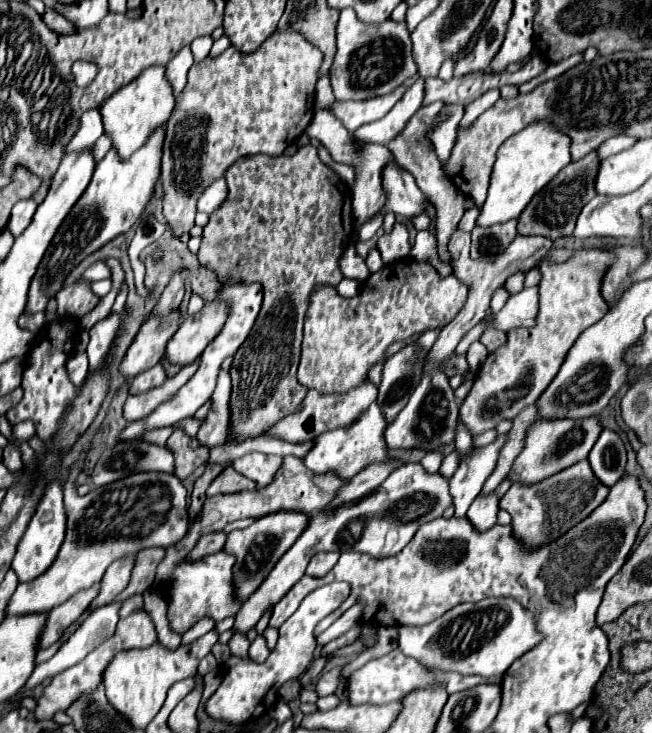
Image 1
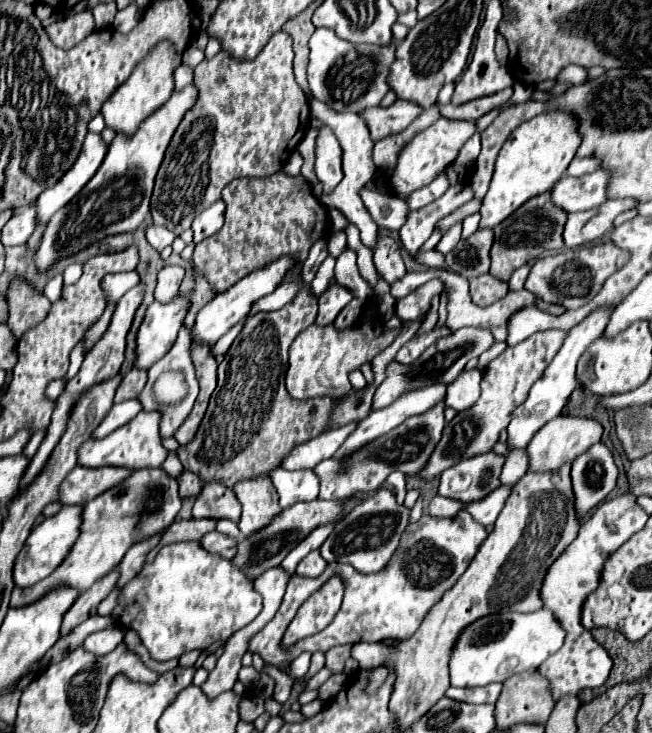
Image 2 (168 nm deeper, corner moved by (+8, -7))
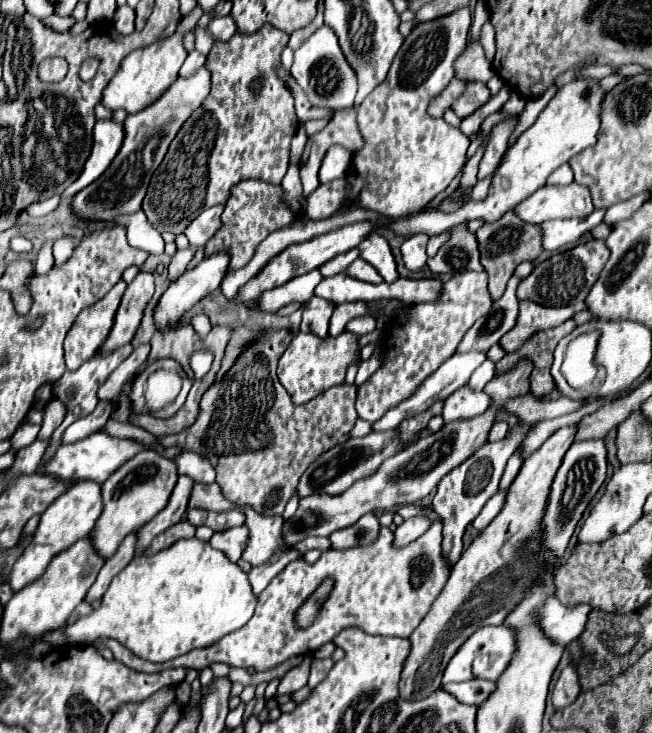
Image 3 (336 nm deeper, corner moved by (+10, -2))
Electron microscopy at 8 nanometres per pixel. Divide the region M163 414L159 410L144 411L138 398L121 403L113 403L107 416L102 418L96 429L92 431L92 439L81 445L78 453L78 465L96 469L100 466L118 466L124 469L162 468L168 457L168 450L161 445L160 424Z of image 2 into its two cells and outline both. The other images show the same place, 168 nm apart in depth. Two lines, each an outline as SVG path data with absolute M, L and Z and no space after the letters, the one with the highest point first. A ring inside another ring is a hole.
M132 398L121 403L113 403L107 416L103 417L96 429L92 431L92 439L103 438L111 434L117 428L125 426L141 411L144 411L144 409L138 398Z
M159 410L141 411L125 426L103 438L89 439L81 445L78 465L96 469L100 466L118 466L124 469L162 468L168 450L161 445L160 424L163 414Z

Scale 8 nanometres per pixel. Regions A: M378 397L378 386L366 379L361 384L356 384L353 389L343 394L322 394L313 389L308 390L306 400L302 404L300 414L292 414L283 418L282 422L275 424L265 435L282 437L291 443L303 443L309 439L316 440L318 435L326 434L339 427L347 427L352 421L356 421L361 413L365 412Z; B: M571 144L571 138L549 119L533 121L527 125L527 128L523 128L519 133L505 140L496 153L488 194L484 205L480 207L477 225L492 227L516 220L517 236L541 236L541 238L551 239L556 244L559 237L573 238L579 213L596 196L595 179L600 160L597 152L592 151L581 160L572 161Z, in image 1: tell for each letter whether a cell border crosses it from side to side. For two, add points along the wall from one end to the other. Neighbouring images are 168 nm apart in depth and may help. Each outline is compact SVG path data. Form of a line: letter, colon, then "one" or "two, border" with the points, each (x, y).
A: one
B: two, border (572, 161), (528, 201), (516, 220)

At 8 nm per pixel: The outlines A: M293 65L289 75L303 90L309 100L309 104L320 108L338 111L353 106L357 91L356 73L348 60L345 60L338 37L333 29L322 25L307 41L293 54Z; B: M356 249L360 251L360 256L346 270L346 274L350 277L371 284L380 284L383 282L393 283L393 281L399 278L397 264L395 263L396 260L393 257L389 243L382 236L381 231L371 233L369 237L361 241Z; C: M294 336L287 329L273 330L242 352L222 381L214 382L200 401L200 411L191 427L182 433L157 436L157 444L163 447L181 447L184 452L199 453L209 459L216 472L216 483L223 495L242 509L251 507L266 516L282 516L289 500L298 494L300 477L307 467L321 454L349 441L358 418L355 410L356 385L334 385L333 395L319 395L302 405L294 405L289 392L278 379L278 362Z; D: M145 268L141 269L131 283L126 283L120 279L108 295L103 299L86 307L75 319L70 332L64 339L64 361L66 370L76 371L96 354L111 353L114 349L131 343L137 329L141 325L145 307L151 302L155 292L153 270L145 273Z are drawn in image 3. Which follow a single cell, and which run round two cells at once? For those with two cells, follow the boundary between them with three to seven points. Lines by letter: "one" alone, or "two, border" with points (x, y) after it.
A: one
B: two, border (360, 255), (377, 271), (384, 281)
C: one
D: two, border (128, 284), (114, 314), (110, 331), (97, 349), (98, 353)

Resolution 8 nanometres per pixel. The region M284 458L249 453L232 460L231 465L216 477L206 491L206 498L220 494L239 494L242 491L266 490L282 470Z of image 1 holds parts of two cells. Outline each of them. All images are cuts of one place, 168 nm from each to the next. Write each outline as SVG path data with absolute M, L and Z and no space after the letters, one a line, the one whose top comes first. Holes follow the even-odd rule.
M249 453L244 457L232 460L233 469L256 483L255 490L266 490L274 482L276 474L282 470L284 458L263 455L263 453Z
M226 465L226 468L211 483L206 491L206 498L220 494L239 494L242 491L255 490L256 483L251 479L244 478L244 475L237 473L233 466Z

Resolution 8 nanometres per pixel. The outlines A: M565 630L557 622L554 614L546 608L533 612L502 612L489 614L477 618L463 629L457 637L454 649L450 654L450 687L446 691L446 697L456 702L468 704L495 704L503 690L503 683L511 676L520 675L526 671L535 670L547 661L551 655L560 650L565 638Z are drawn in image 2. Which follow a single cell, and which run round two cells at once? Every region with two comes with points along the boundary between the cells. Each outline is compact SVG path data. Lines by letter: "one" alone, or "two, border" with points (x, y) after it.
A: two, border (502, 683), (495, 681), (484, 685), (450, 686)

